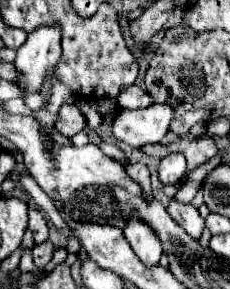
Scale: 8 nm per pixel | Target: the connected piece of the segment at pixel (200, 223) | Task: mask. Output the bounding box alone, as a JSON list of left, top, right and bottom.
[167,199,205,239]

